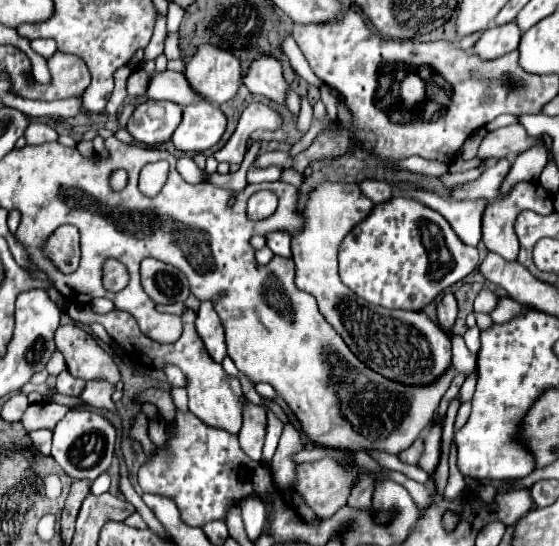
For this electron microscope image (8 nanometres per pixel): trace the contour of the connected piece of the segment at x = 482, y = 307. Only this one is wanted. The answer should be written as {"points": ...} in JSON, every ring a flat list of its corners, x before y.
{"points":[[489,289,481,290,473,304,474,312,490,314,497,305,497,296]]}

